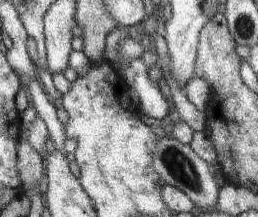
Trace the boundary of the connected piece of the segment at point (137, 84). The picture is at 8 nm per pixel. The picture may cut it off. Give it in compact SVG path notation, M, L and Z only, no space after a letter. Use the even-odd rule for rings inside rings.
M136 57L128 62L128 66L133 73L132 87L138 94L139 102L138 110L145 112L147 116L152 118L166 118L170 114L170 104L166 97L162 95L158 82L152 81L148 76L148 66L141 57Z

